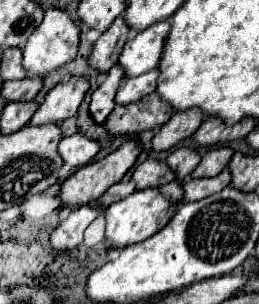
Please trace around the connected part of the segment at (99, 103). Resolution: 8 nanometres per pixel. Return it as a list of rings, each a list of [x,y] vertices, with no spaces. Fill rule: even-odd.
[[[115,64],[109,70],[105,82],[93,92],[89,110],[91,110],[93,120],[97,120],[99,124],[103,124],[107,120],[107,116],[111,114],[111,110],[115,108],[115,92],[119,90],[123,78],[125,78],[125,70],[119,64]]]

